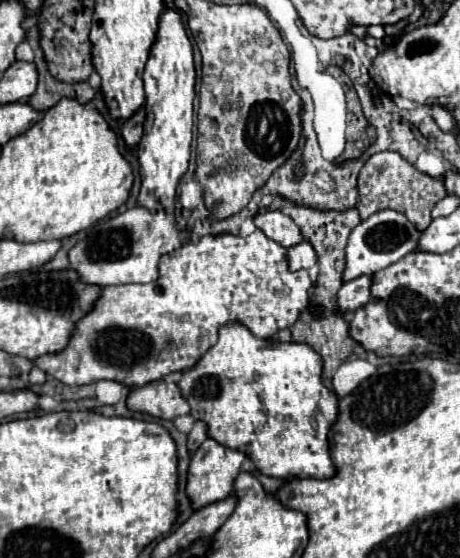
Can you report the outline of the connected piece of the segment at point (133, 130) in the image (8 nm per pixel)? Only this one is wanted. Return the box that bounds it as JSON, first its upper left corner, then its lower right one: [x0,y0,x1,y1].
[121,107,145,149]

